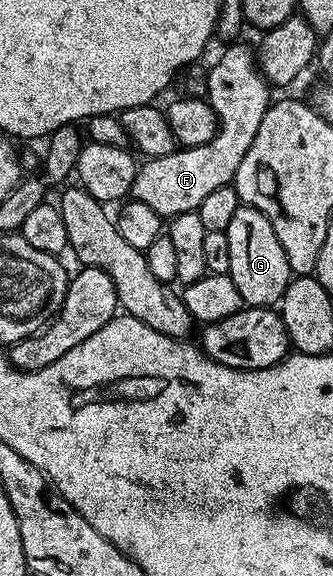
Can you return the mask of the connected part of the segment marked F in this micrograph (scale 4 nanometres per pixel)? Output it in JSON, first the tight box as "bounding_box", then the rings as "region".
{"bounding_box":[131,44,274,219],"region":[[[229,44],[225,48],[228,50],[213,63],[212,69],[210,65],[206,73],[206,100],[216,112],[218,126],[214,139],[193,149],[177,148],[175,153],[165,157],[147,158],[136,170],[131,196],[146,203],[146,207],[151,207],[153,211],[158,211],[161,219],[197,212],[206,195],[235,182],[238,167],[242,159],[246,159],[246,151],[250,151],[254,135],[258,135],[262,115],[266,115],[268,106],[274,100],[273,90],[260,73],[257,54],[240,44]]]}

